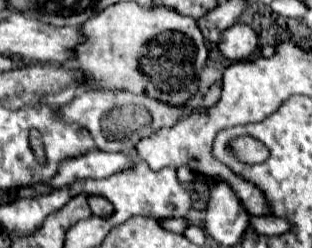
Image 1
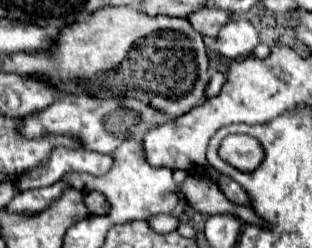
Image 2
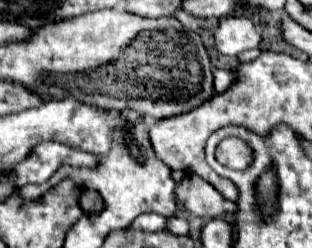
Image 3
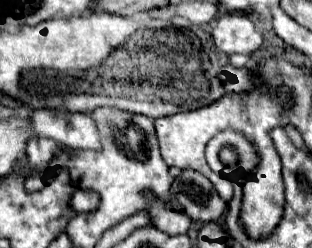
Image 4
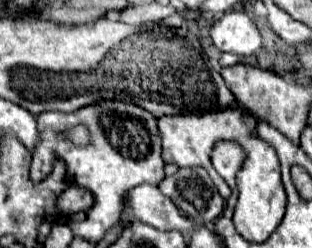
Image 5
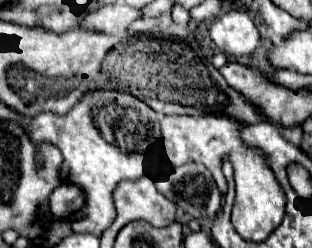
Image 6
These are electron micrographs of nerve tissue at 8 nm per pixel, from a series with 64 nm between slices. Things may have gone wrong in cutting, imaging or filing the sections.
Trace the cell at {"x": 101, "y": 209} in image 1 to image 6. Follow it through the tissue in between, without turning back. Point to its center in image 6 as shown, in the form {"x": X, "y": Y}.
{"x": 68, "y": 199}

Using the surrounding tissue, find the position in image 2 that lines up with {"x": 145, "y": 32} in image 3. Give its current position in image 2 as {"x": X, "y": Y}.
{"x": 145, "y": 32}

